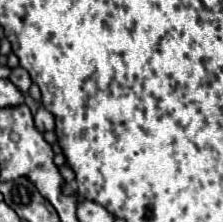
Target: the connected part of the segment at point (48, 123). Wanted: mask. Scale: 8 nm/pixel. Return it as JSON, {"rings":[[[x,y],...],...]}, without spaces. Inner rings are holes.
{"rings":[[[39,106],[37,114],[35,114],[35,128],[37,128],[39,132],[47,132],[47,130],[53,130],[53,128],[55,128],[53,114],[47,112],[43,106]]]}

